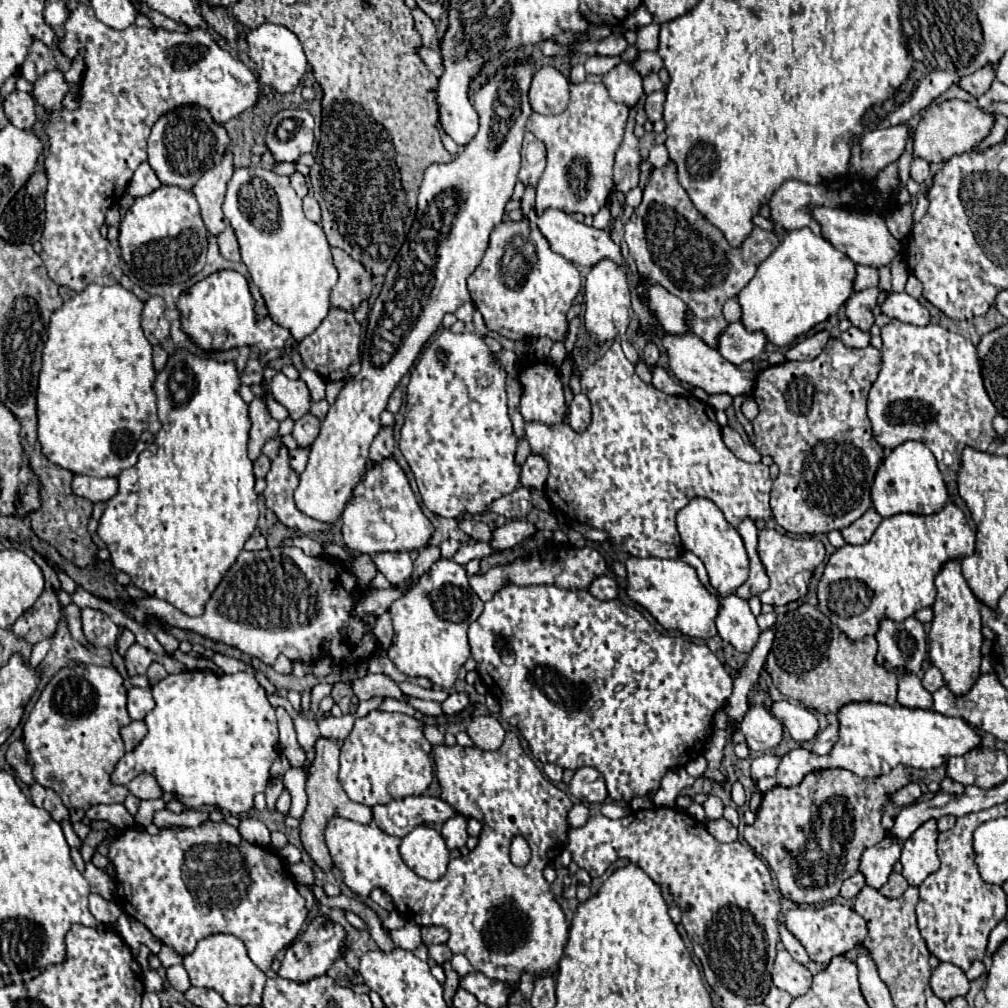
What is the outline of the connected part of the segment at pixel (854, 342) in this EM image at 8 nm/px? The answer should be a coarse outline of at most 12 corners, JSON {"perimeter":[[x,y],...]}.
{"perimeter":[[855,326],[841,334],[847,348],[867,348],[871,334]]}

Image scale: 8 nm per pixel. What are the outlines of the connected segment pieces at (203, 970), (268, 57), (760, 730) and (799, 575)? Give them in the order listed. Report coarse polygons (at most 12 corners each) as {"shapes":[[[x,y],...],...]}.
{"shapes":[[[233,934],[183,958],[193,986],[259,1006],[267,976]],[[263,24],[247,36],[259,82],[291,92],[307,72],[299,38]],[[751,706],[741,724],[755,752],[773,750],[783,726],[765,706]],[[759,532],[759,558],[771,580],[759,596],[783,606],[807,594],[825,558],[815,538]]]}

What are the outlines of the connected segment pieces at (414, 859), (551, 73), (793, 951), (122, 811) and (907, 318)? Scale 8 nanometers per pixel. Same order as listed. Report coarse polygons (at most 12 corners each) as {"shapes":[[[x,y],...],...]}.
{"shapes":[[[431,826],[403,836],[403,862],[427,880],[447,872],[449,850]],[[541,66],[529,102],[539,114],[561,114],[569,104],[569,78]],[[781,920],[779,934],[785,950],[797,962],[807,964],[805,948],[801,942],[785,928]],[[99,804],[87,818],[105,820],[117,828],[135,824],[123,804]],[[907,292],[887,296],[881,310],[887,316],[929,324],[929,310]]]}

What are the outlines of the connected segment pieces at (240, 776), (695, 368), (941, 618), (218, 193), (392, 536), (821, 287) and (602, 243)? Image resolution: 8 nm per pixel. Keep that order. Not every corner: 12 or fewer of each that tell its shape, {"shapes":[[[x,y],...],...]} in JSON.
{"shapes":[[[249,672],[169,674],[111,780],[253,808],[279,756]],[[687,332],[663,344],[677,380],[707,394],[745,396],[755,370],[727,362]],[[947,560],[935,576],[931,662],[959,696],[979,676],[979,600]],[[231,152],[207,170],[193,188],[205,228],[213,236],[227,228],[221,212],[233,174]],[[369,462],[341,514],[355,554],[425,548],[403,468]],[[787,232],[737,294],[747,332],[789,346],[837,314],[855,262]],[[547,210],[529,214],[555,252],[579,266],[627,266],[609,232]]]}

